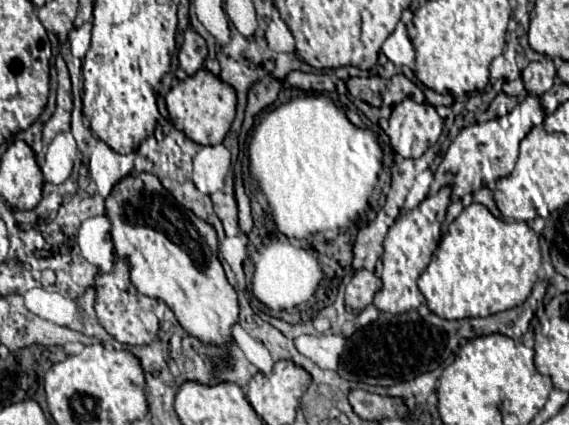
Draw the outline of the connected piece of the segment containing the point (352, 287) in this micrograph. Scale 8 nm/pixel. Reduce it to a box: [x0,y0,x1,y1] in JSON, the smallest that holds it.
[346,269,382,311]

